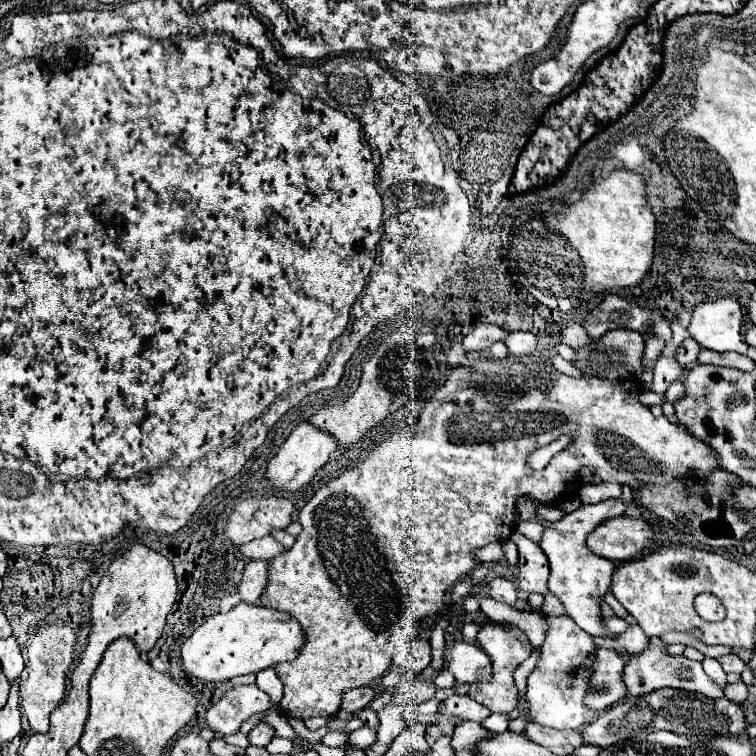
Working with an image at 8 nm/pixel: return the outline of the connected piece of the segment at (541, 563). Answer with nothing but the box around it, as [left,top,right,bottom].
[511,531,549,611]

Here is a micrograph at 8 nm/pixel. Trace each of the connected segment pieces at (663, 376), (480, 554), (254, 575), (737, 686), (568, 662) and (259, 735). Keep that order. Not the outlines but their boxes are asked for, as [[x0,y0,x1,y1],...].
[[651,341,683,395],[475,543,505,562],[239,559,269,603],[725,681,747,701],[527,617,595,729],[249,723,275,747]]

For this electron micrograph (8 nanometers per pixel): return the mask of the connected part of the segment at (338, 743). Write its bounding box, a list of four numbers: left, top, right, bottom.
[323,731,349,747]

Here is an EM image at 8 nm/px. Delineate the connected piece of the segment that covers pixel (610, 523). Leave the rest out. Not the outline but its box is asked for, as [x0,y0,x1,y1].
[587,515,653,561]

